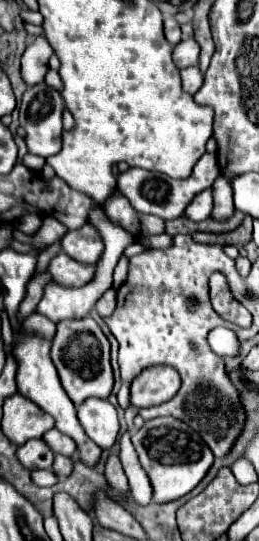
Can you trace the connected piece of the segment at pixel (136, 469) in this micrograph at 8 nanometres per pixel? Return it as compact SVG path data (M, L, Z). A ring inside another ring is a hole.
M125 433L121 437L121 463L123 463L123 469L127 473L127 479L129 479L129 489L131 489L131 495L133 499L139 503L139 505L147 505L153 497L153 487L151 487L151 481L145 473L145 469L141 467L139 459L137 459L137 453L131 445L131 439L129 439L129 433Z

